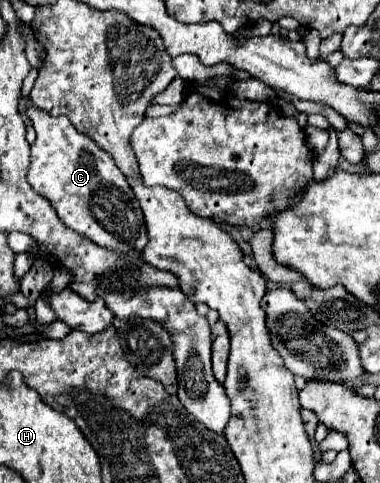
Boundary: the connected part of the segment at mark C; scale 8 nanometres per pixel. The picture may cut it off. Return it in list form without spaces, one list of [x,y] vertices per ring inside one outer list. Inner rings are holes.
[[[30,104],[26,116],[38,134],[32,144],[32,162],[28,172],[30,186],[48,198],[58,212],[58,218],[74,232],[88,236],[98,246],[116,250],[144,250],[148,236],[144,214],[132,194],[124,174],[112,162],[112,156],[98,148],[86,134],[78,132],[64,116],[50,116],[46,110]]]

